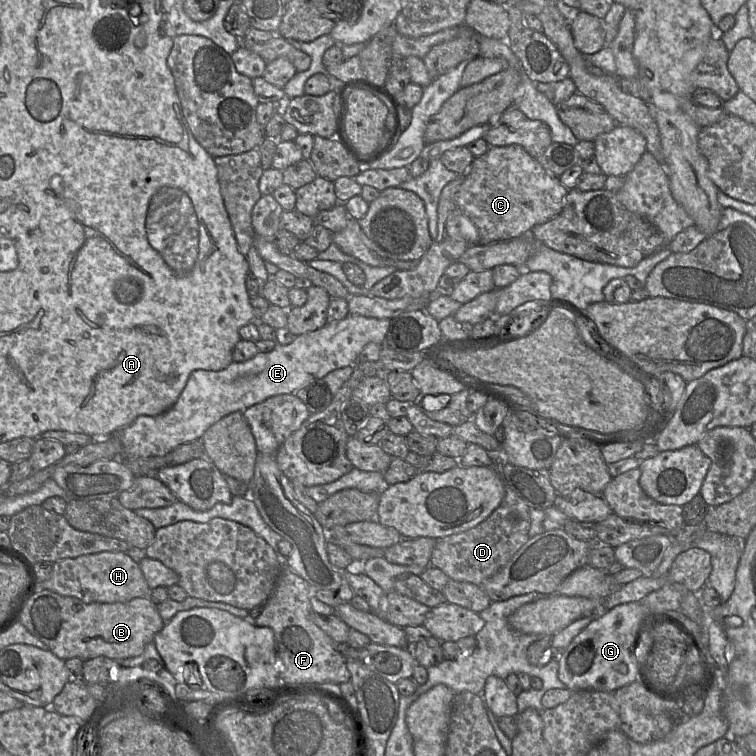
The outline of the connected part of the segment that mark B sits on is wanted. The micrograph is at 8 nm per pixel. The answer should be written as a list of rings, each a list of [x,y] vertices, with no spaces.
[[[42,588],[24,604],[18,622],[21,622],[32,635],[47,645],[58,658],[62,660],[79,658],[82,661],[99,656],[116,661],[138,656],[165,625],[159,615],[157,605],[152,603],[148,596],[134,598],[127,602],[85,603],[77,598],[63,596]]]

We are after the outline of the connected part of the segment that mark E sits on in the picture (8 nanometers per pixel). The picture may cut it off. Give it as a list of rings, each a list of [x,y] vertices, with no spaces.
[[[348,314],[342,320],[327,323],[323,328],[296,336],[290,344],[276,344],[272,351],[258,353],[245,362],[232,362],[219,371],[193,371],[176,403],[170,409],[157,416],[139,416],[133,423],[114,433],[122,444],[122,459],[164,456],[180,445],[201,439],[210,426],[233,412],[244,412],[247,408],[272,396],[293,394],[312,381],[323,379],[333,370],[354,365],[367,344],[385,343],[390,324],[391,319],[387,318],[377,319]]]

